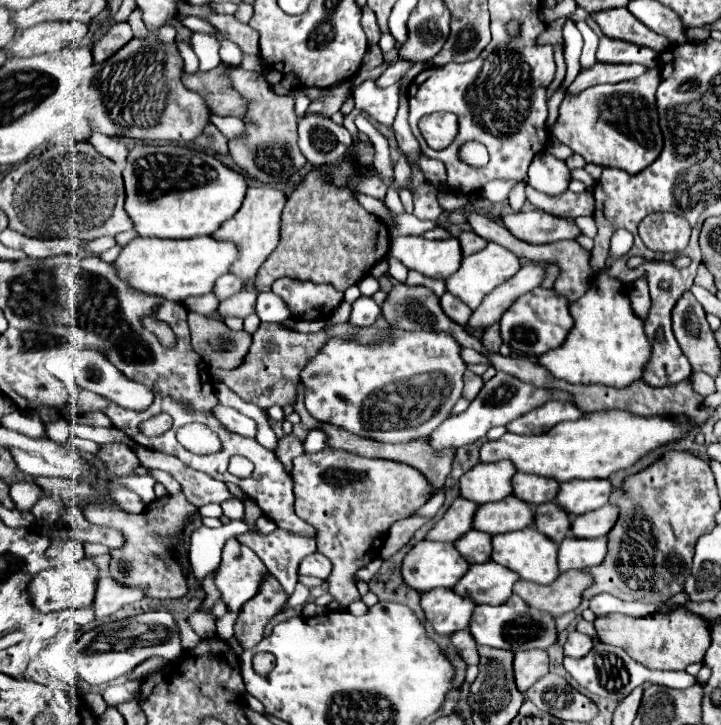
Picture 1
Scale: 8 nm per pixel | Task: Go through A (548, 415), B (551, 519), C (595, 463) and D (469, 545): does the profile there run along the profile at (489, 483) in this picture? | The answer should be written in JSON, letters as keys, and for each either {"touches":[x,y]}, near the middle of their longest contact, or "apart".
{"A":"apart","B":"apart","C":{"touches":[500,461]},"D":"apart"}

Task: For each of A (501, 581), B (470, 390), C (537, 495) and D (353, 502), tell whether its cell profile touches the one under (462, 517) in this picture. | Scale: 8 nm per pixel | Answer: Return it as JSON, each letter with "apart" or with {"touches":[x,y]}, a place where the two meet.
{"A":"apart","B":"apart","C":"apart","D":"apart"}

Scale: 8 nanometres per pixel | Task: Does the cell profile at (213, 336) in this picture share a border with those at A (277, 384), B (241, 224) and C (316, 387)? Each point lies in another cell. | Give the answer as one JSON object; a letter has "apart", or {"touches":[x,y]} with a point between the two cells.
{"A":{"touches":[237,364]},"B":"apart","C":"apart"}

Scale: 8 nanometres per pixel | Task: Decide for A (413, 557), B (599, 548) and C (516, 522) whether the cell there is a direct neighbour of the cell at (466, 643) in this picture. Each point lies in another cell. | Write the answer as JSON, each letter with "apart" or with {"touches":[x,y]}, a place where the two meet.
{"A":"apart","B":"apart","C":"apart"}

